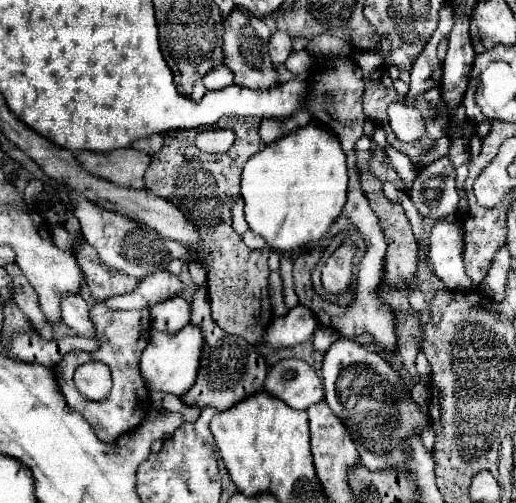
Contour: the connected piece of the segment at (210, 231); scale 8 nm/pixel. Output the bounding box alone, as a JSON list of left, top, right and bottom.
[145,119,271,345]

